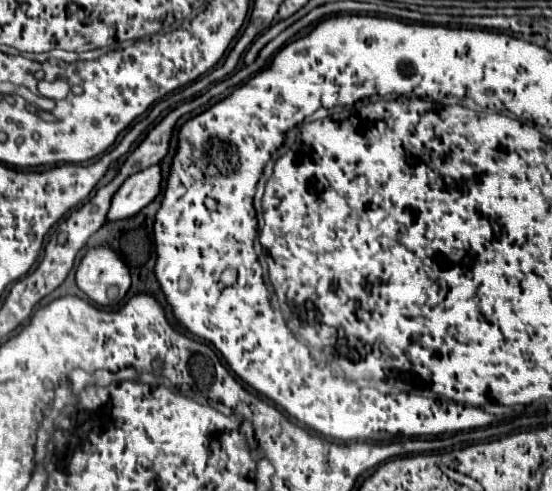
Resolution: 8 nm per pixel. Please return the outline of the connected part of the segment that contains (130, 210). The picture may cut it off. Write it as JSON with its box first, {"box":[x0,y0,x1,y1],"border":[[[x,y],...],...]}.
{"box":[107,165,161,221],"border":[[[153,165],[131,175],[111,199],[107,221],[119,221],[137,215],[145,205],[149,205],[161,187],[161,169]]]}

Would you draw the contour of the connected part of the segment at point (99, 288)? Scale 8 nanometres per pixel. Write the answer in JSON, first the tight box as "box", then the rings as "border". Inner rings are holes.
{"box":[77,247,131,307],"border":[[[95,247],[77,269],[77,287],[97,305],[115,307],[131,287],[125,263],[109,247]]]}

